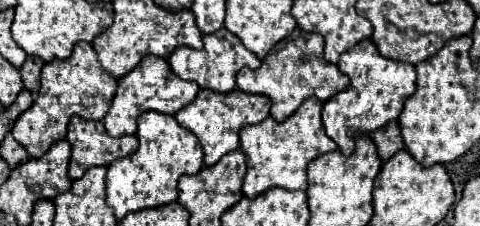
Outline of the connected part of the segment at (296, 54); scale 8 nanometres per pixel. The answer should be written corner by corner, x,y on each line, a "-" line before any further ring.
296,27
288,37
284,37
278,45
272,47
272,51
264,57
262,65
258,69
240,69
236,81
238,89
246,93
262,93
272,99
272,117
276,121
284,121
290,117
304,99
318,97
322,101
328,101
332,95
344,89
348,85
348,77
340,73
340,69
334,63
324,61
324,37
318,33
308,33

